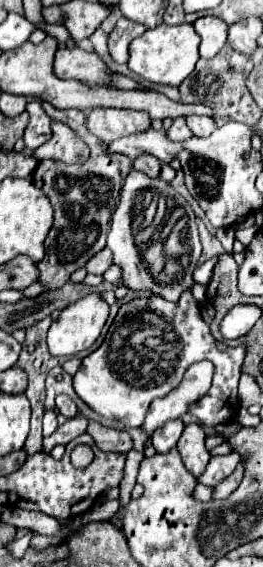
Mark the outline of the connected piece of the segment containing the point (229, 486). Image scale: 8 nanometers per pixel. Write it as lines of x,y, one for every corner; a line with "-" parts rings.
239,463
237,469
227,479
223,479
219,485
213,487
213,499
225,499
225,497
229,497
237,489
237,485
241,483
241,477
243,477
243,465

